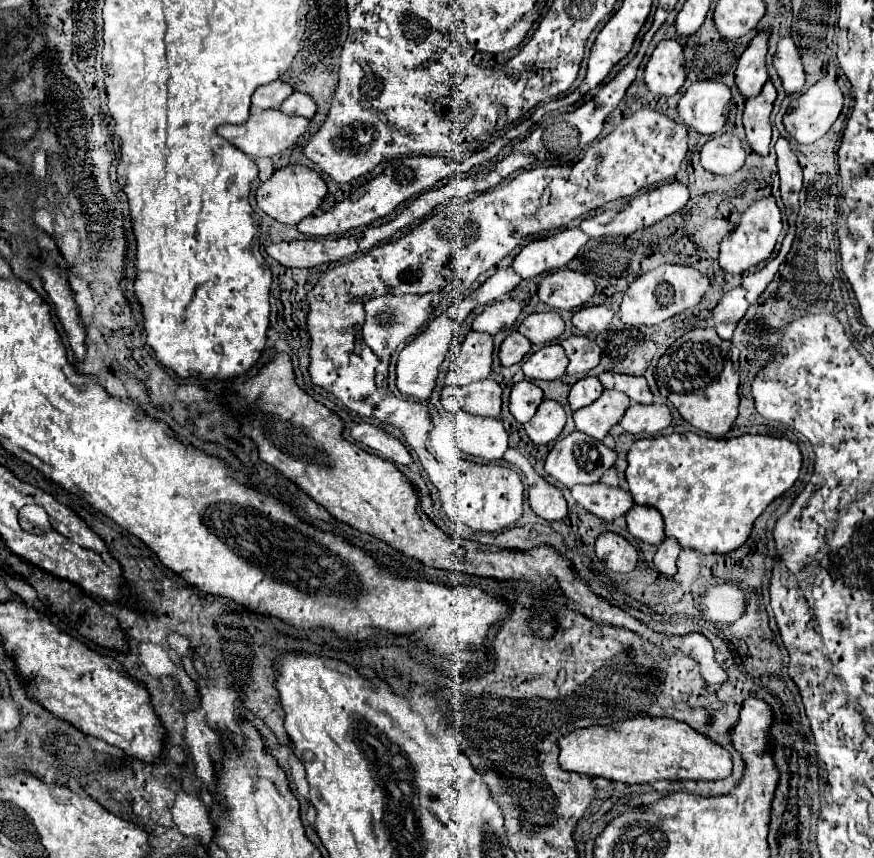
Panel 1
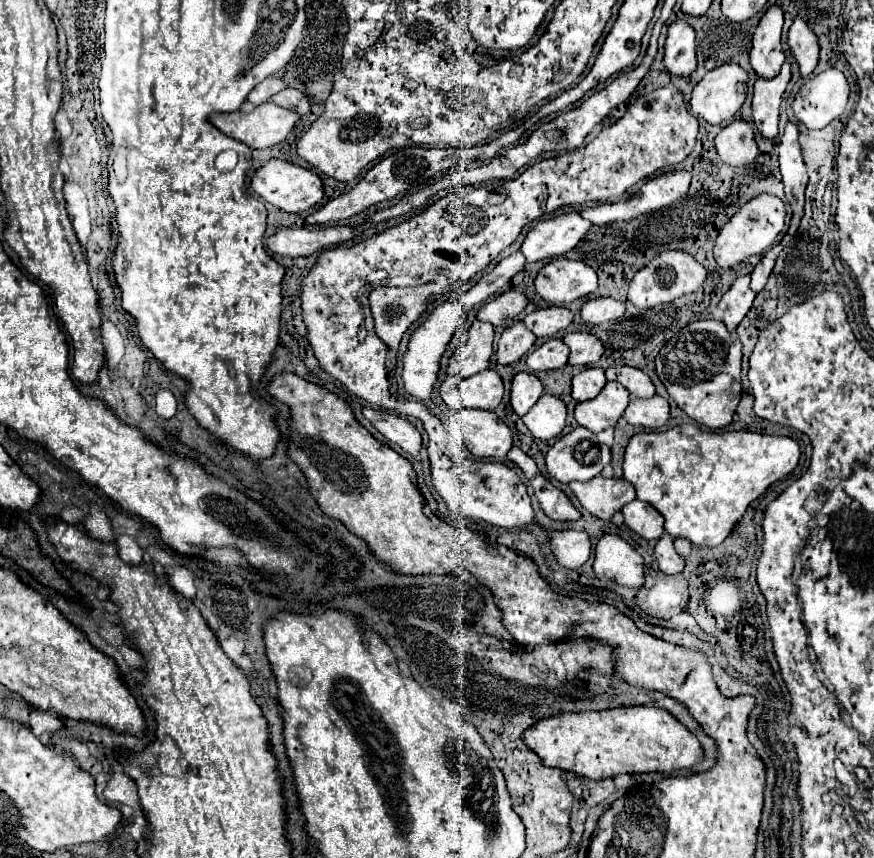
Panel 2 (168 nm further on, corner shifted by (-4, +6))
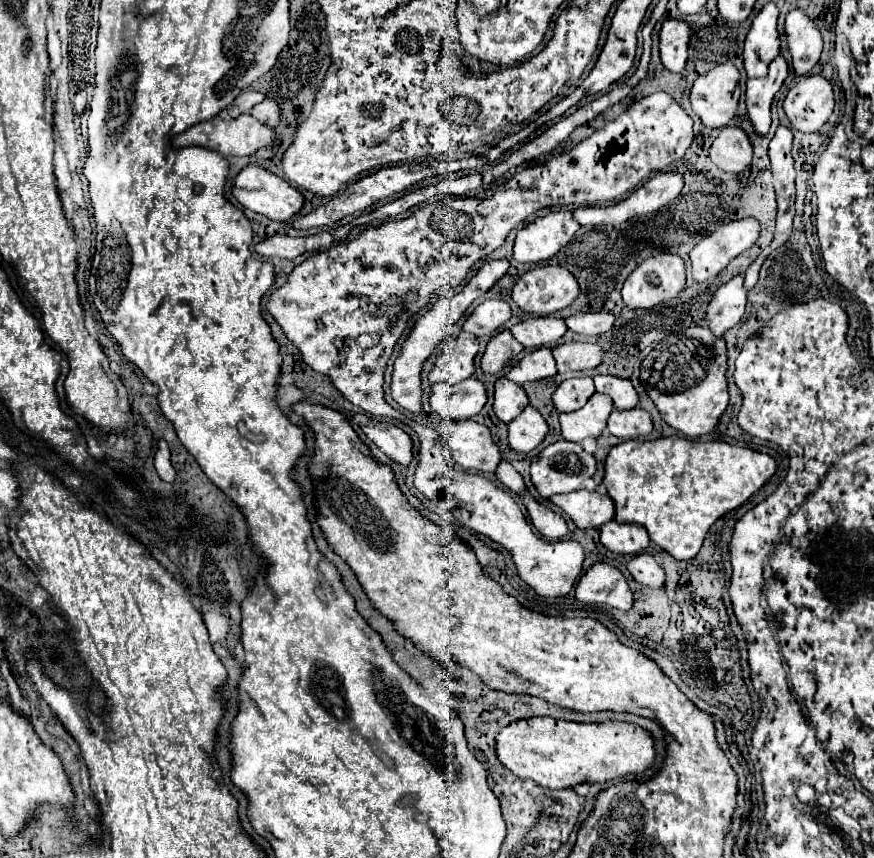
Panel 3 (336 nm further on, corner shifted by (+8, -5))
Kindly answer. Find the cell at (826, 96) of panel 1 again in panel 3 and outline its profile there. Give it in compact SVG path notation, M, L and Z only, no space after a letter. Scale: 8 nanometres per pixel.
M822 75L800 79L784 99L784 113L792 127L802 133L818 131L834 109L832 85Z

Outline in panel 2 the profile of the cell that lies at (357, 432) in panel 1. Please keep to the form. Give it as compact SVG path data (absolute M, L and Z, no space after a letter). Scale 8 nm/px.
M364 408L364 416L372 422L372 426L382 436L386 436L392 444L400 446L404 452L408 452L412 456L416 456L420 452L422 434L408 420L404 420L404 418L396 416L396 414L374 410L374 408Z

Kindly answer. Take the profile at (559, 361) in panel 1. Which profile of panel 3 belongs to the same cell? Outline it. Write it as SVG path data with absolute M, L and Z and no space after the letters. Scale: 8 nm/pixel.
M542 347L524 355L524 359L518 365L514 365L506 377L518 385L524 385L528 381L538 381L554 375L556 375L556 363L552 357L552 349Z

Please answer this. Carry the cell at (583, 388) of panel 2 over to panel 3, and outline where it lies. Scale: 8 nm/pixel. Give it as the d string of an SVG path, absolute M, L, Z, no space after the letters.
M572 377L558 385L554 393L554 405L560 413L570 413L586 405L586 401L594 395L592 377Z

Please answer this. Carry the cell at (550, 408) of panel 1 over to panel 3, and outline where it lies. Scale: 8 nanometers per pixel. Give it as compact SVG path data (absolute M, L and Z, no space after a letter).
M528 405L514 421L508 423L508 445L514 451L528 453L536 449L548 433L548 423L538 409Z

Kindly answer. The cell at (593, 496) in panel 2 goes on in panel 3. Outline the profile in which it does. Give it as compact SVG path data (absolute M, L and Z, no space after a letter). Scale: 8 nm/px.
M572 491L552 495L550 501L560 507L578 529L598 529L614 519L614 501L604 491Z

